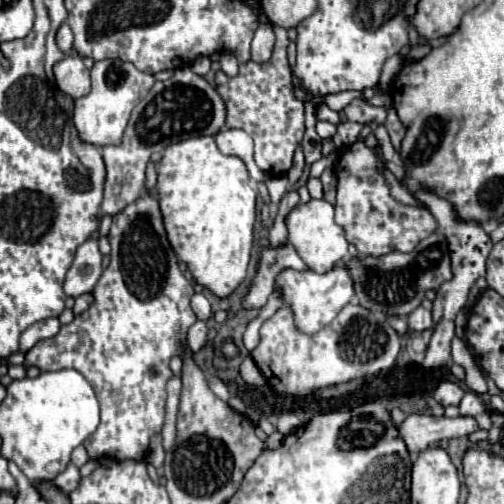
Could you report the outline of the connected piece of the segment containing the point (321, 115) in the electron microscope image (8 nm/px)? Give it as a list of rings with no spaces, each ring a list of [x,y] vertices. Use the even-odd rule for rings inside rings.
[[[320,103],[318,107],[316,107],[316,117],[320,119],[320,121],[330,121],[330,123],[340,123],[340,115],[336,113],[336,111],[332,111],[326,103]]]

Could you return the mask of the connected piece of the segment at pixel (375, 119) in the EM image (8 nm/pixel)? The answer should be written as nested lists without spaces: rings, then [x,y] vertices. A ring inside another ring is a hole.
[[[354,99],[346,109],[344,115],[348,121],[358,121],[362,125],[366,123],[376,123],[382,125],[386,121],[386,109],[382,107],[372,107],[368,103],[364,103],[362,99]]]

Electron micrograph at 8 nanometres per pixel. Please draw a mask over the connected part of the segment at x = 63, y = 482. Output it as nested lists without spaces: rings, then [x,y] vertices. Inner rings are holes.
[[[68,465],[56,479],[54,479],[54,483],[62,489],[62,491],[66,491],[66,493],[70,493],[70,491],[74,491],[78,485],[80,485],[80,469],[76,467],[76,465]]]

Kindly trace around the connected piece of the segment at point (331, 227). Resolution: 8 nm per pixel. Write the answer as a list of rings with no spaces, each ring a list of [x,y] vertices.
[[[310,199],[308,203],[296,205],[286,215],[286,229],[288,229],[288,241],[306,261],[306,265],[316,273],[330,271],[338,261],[342,261],[348,255],[348,241],[344,237],[342,227],[336,225],[334,221],[334,207],[324,199]]]

